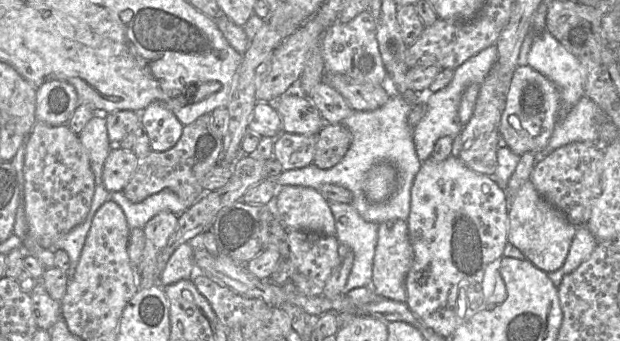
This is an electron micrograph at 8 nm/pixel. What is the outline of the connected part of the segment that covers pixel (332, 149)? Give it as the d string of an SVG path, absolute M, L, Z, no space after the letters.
M325 123L316 135L313 164L330 169L344 157L351 141L352 135L344 125Z

